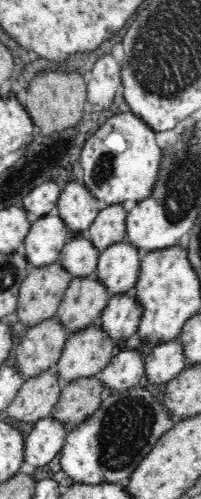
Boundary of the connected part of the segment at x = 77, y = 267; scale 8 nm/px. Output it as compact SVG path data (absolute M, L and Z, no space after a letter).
M86 232L71 235L60 254L59 262L72 278L88 277L97 271L100 251L85 235Z

